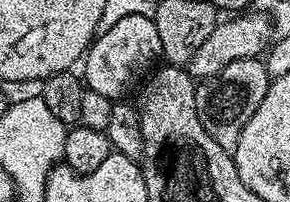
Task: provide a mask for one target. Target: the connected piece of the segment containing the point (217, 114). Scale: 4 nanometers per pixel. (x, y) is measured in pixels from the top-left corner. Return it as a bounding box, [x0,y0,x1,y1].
[196,57,273,153]

